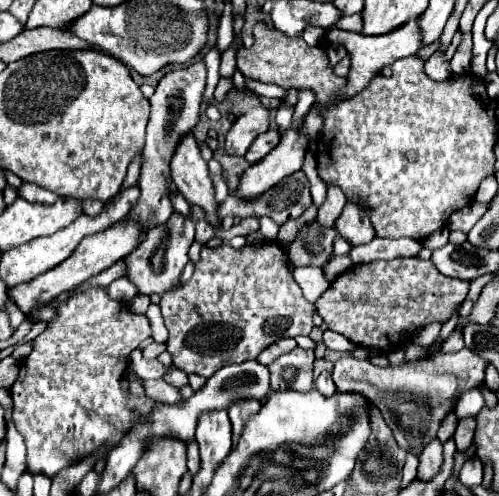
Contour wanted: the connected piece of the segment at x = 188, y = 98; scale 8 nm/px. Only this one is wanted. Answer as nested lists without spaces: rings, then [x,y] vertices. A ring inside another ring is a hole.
[[[194,63],[186,69],[166,73],[158,83],[156,93],[150,99],[152,111],[146,129],[146,145],[142,151],[142,169],[138,179],[140,199],[132,207],[128,217],[148,217],[148,213],[156,213],[156,221],[152,221],[152,229],[156,225],[164,225],[164,221],[168,221],[168,217],[174,211],[168,199],[170,179],[172,179],[168,161],[172,161],[172,149],[176,149],[176,141],[180,141],[184,133],[190,133],[200,121],[200,103],[202,103],[204,87],[206,87],[206,67],[204,63]]]

